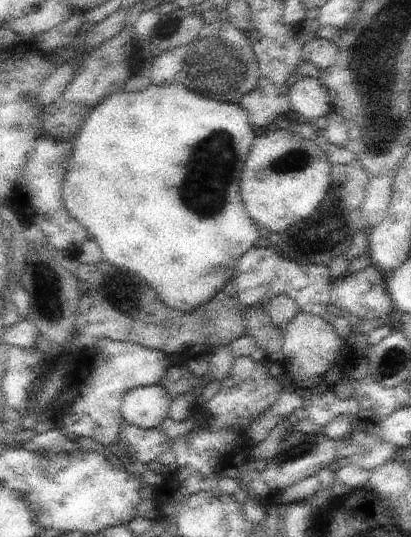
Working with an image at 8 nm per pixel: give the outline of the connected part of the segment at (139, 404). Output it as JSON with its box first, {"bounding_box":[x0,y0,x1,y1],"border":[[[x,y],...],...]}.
{"bounding_box":[121,383,172,429],"border":[[[160,383],[136,385],[124,395],[121,411],[128,424],[151,429],[160,426],[169,417],[172,402]]]}

